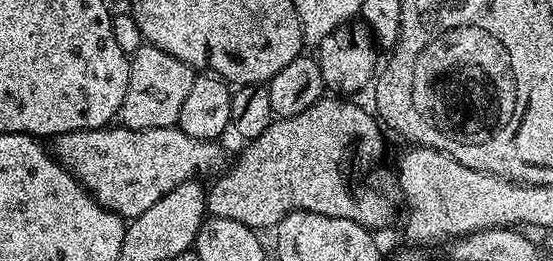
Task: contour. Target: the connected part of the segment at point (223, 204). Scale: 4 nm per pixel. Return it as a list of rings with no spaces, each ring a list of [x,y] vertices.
[[[323,96],[315,104],[311,104],[311,108],[307,108],[303,112],[299,112],[299,116],[287,116],[286,118],[277,118],[267,128],[267,132],[263,132],[258,138],[252,139],[248,143],[249,146],[237,158],[237,163],[218,180],[212,187],[207,190],[207,210],[212,217],[226,218],[227,220],[239,220],[239,224],[247,224],[252,230],[265,232],[265,229],[275,228],[284,218],[291,212],[296,210],[306,210],[307,212],[315,212],[319,216],[331,216],[332,218],[342,218],[343,220],[351,220],[355,224],[364,226],[370,232],[378,232],[384,226],[389,226],[393,222],[393,202],[385,194],[380,194],[371,183],[365,179],[365,174],[369,174],[381,162],[381,157],[385,154],[385,138],[381,135],[383,126],[380,121],[372,113],[368,114],[361,106],[356,106],[353,100],[346,100],[341,96]]]

